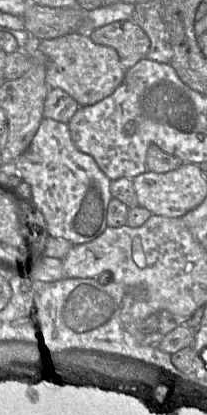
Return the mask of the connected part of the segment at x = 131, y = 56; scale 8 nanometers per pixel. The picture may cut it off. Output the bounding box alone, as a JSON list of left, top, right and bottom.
[87,21,150,70]

